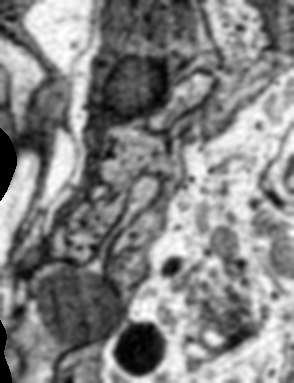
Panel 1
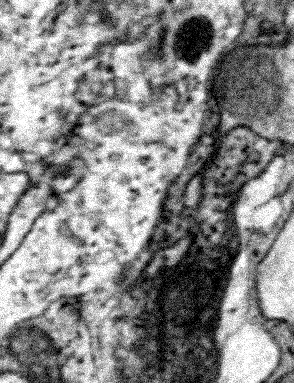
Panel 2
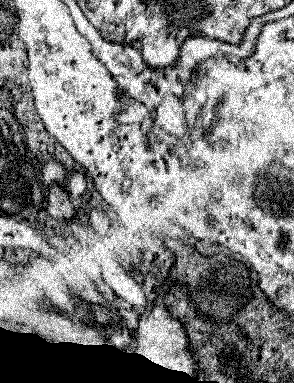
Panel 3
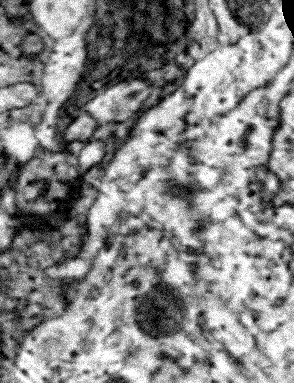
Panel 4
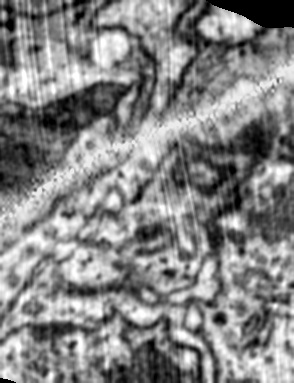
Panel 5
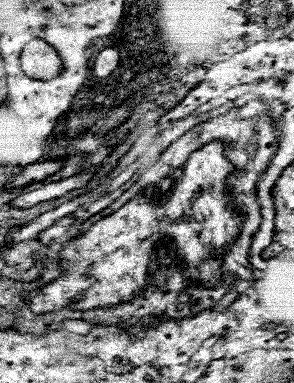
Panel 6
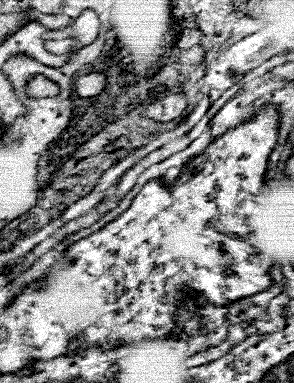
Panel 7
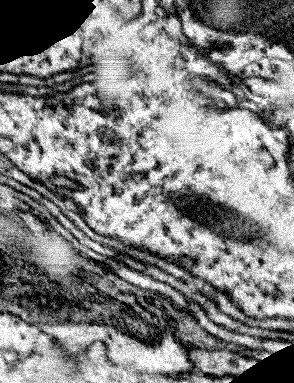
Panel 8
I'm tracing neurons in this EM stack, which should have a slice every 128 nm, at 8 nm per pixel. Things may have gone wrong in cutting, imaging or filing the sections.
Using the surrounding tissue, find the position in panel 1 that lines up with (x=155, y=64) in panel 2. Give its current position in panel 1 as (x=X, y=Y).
(x=180, y=319)

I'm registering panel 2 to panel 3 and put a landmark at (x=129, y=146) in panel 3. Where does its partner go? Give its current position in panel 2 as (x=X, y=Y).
(x=122, y=191)

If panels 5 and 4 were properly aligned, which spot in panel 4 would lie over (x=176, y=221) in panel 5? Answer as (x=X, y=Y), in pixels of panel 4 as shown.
(x=170, y=213)

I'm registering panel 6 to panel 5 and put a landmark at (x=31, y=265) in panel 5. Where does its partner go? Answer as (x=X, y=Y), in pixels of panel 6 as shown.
(x=234, y=95)

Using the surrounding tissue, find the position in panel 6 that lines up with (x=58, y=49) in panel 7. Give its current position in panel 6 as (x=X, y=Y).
(x=74, y=27)

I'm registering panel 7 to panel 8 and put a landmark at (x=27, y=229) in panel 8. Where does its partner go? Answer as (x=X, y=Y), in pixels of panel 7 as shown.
(x=165, y=98)

